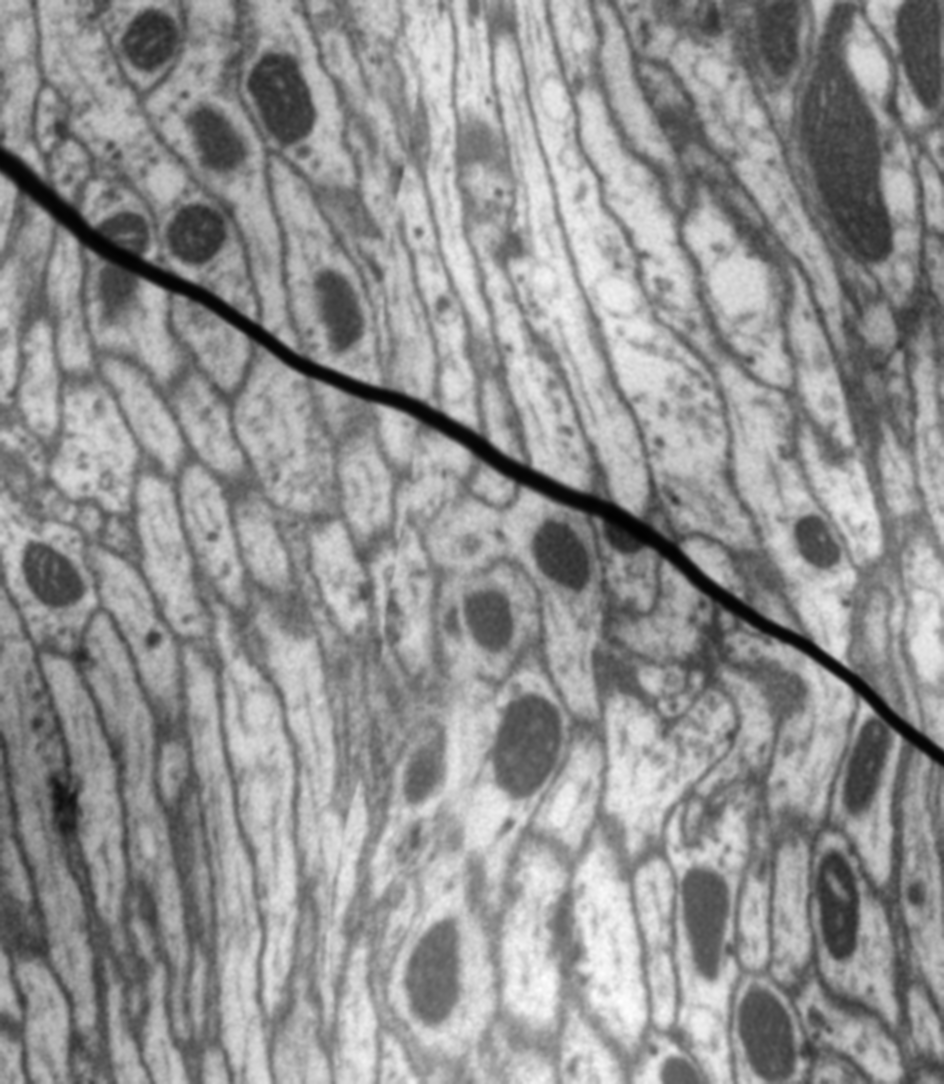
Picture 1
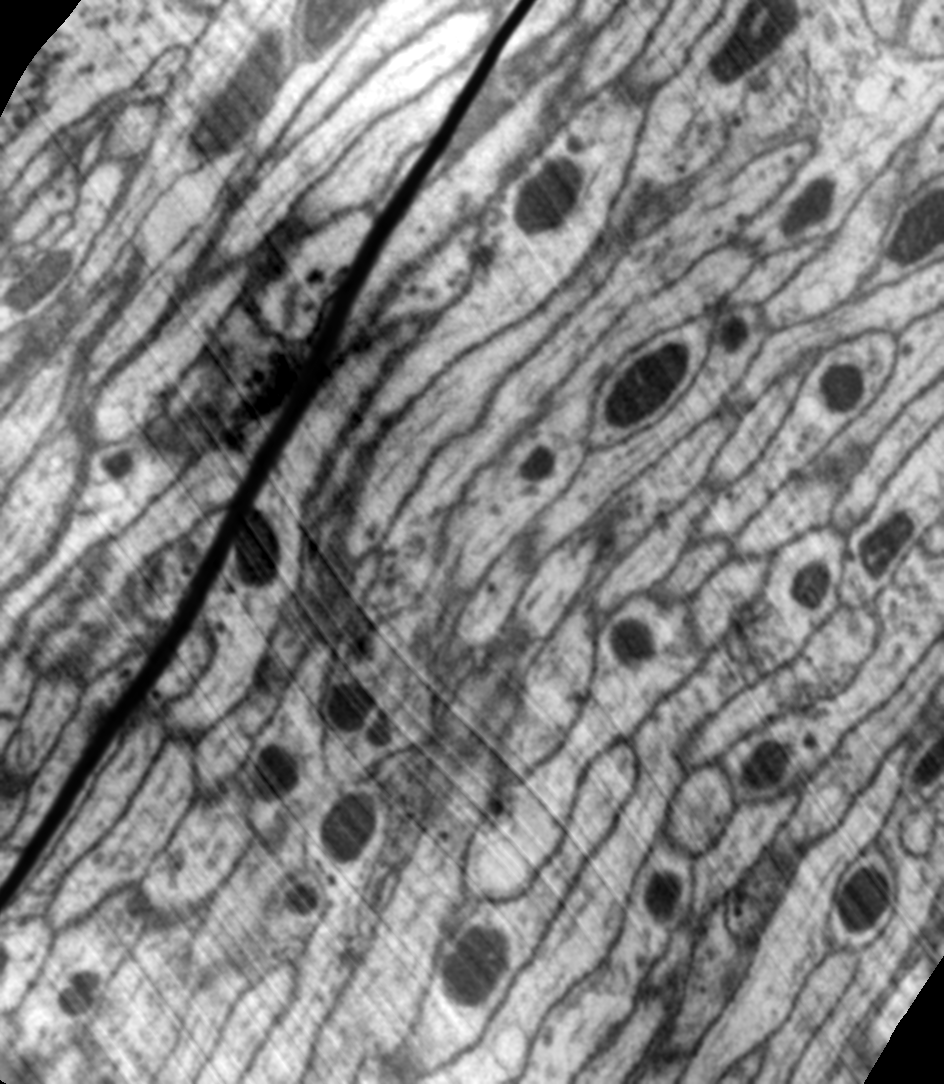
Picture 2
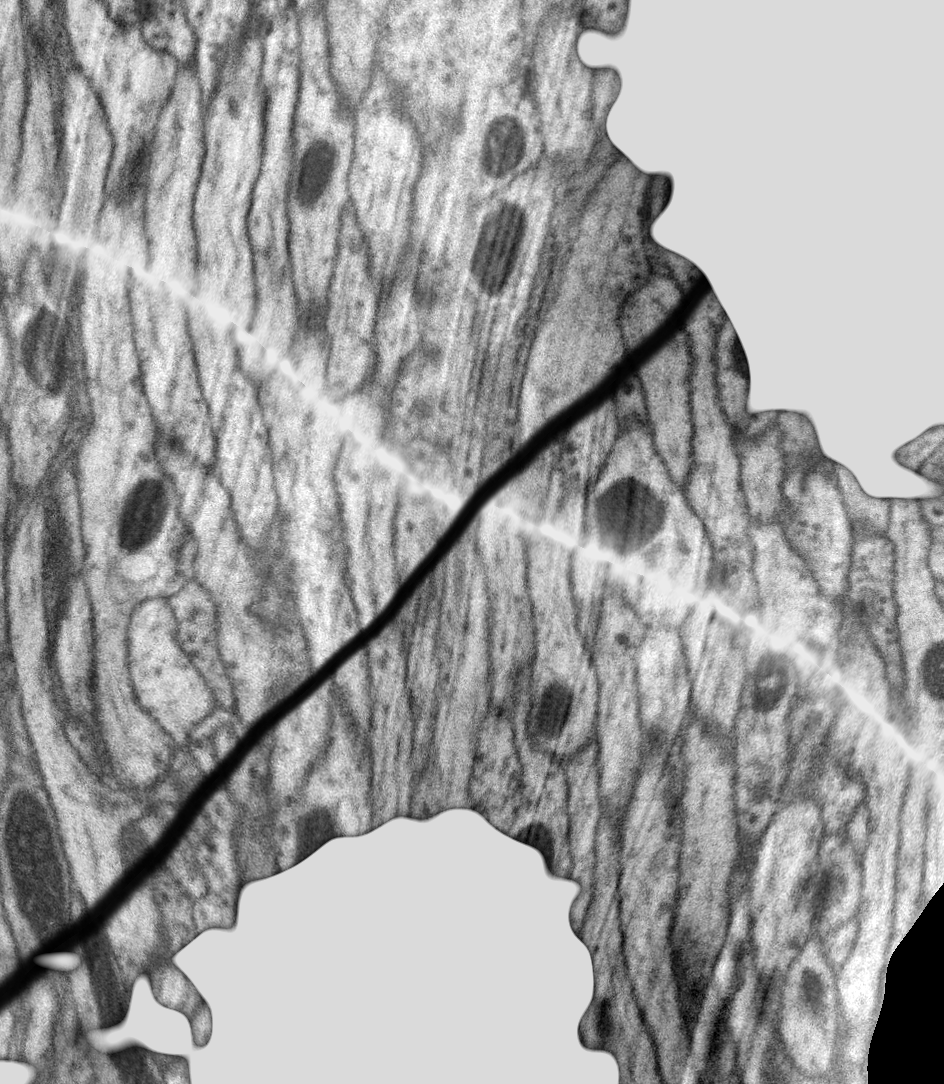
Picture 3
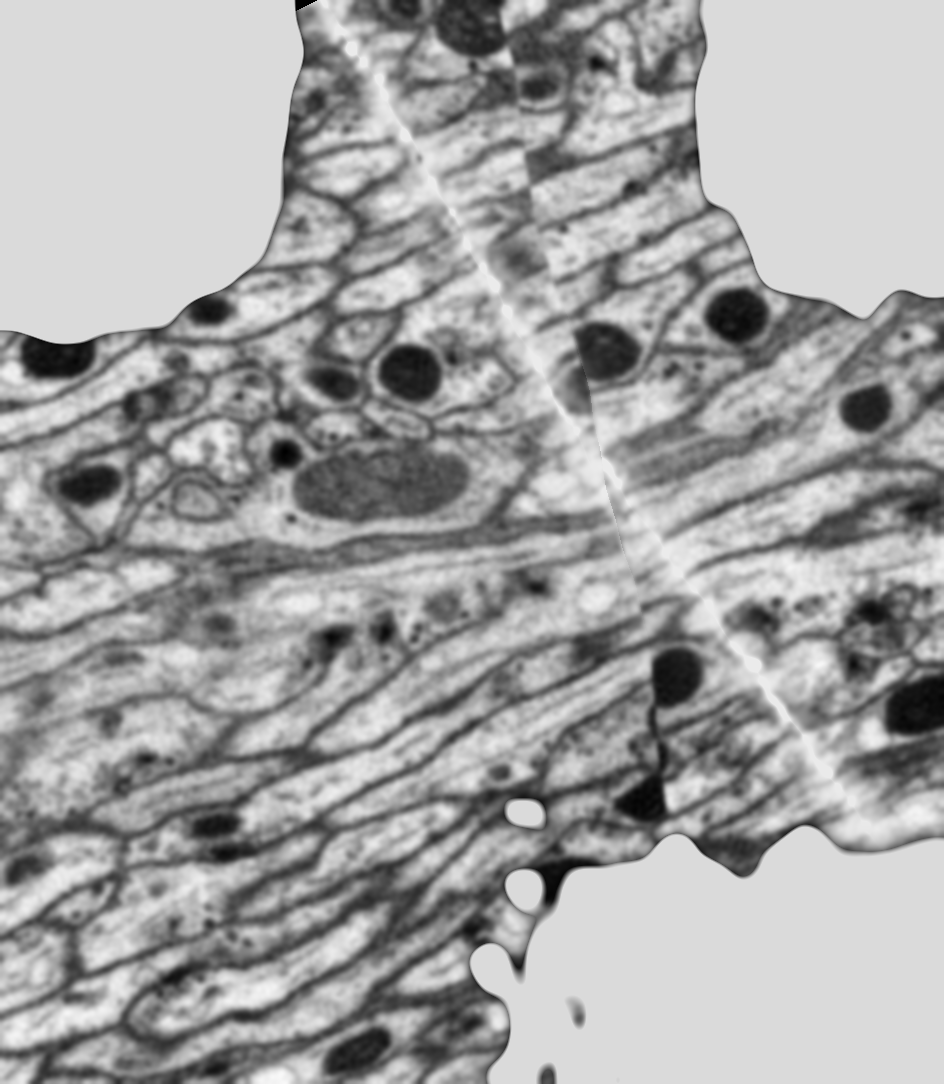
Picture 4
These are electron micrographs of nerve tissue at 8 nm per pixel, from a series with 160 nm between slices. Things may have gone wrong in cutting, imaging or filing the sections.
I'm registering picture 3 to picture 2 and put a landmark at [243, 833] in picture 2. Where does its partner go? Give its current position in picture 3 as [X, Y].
[419, 154]

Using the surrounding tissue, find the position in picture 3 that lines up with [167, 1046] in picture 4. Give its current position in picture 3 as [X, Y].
[104, 90]

